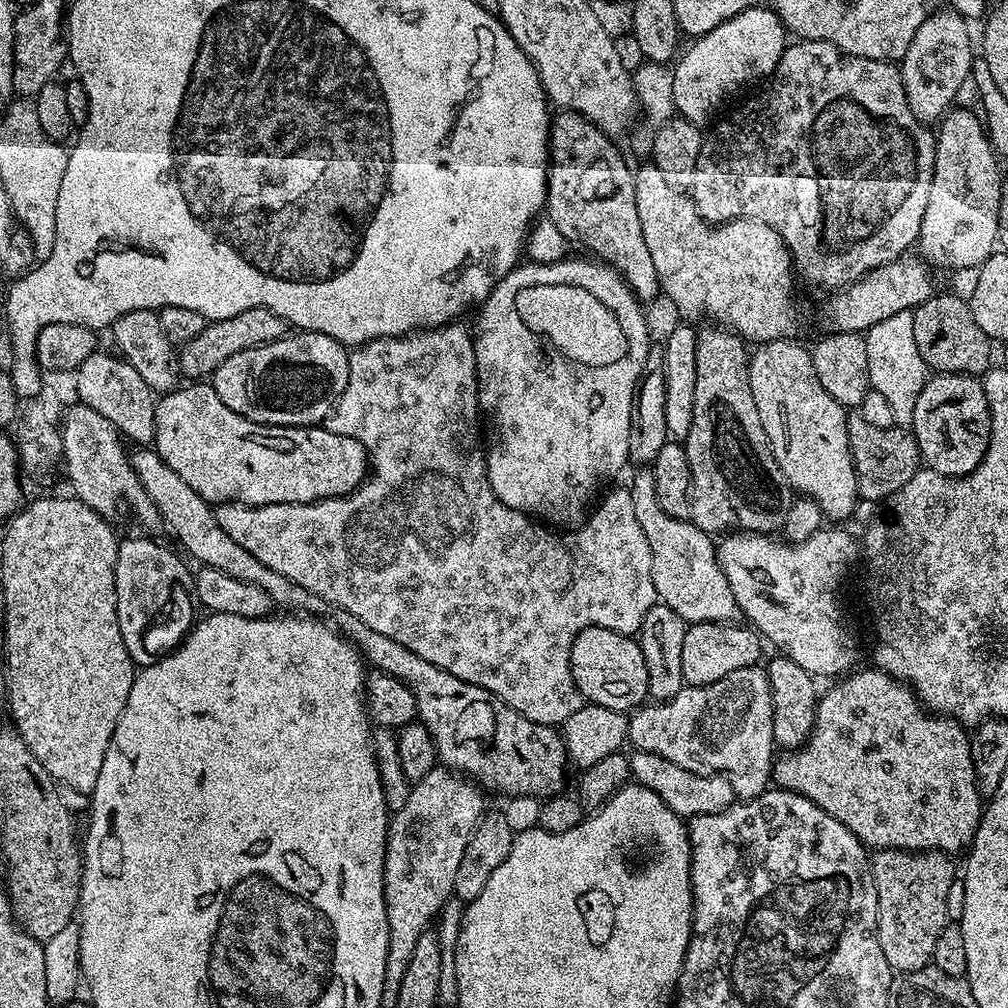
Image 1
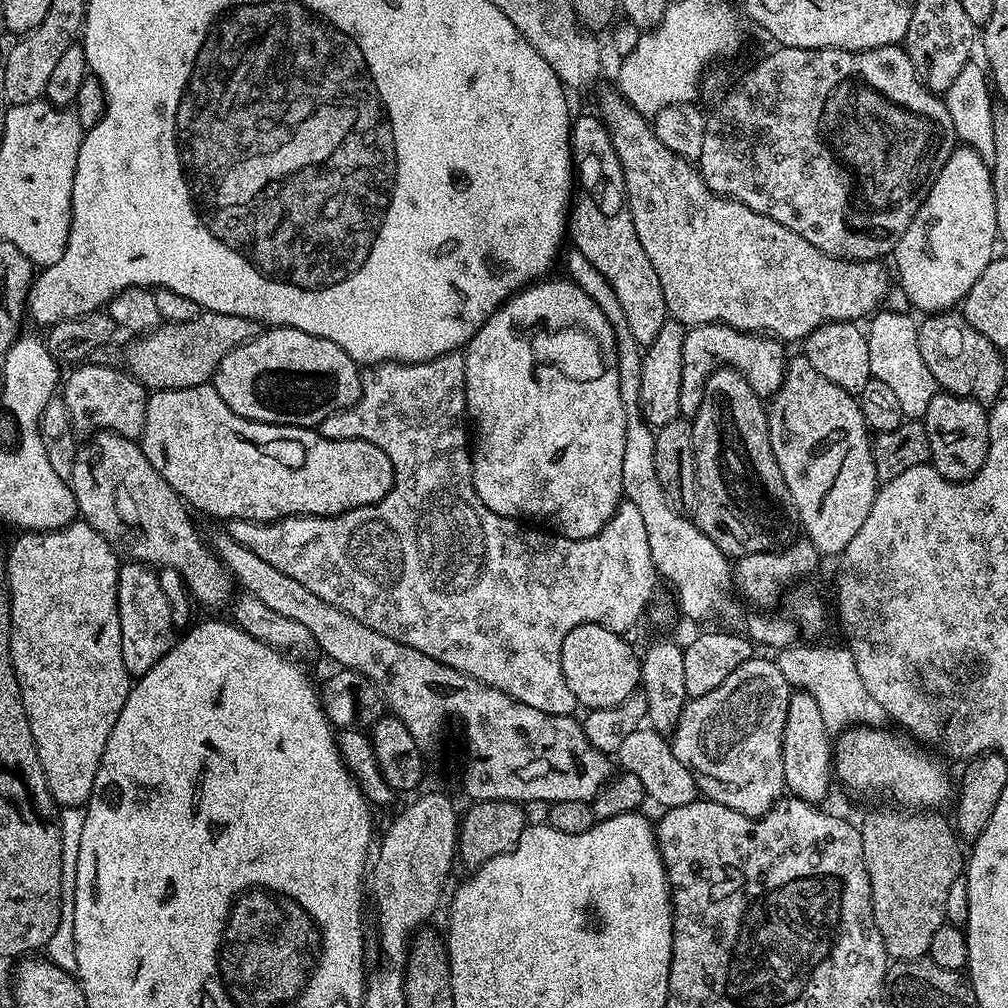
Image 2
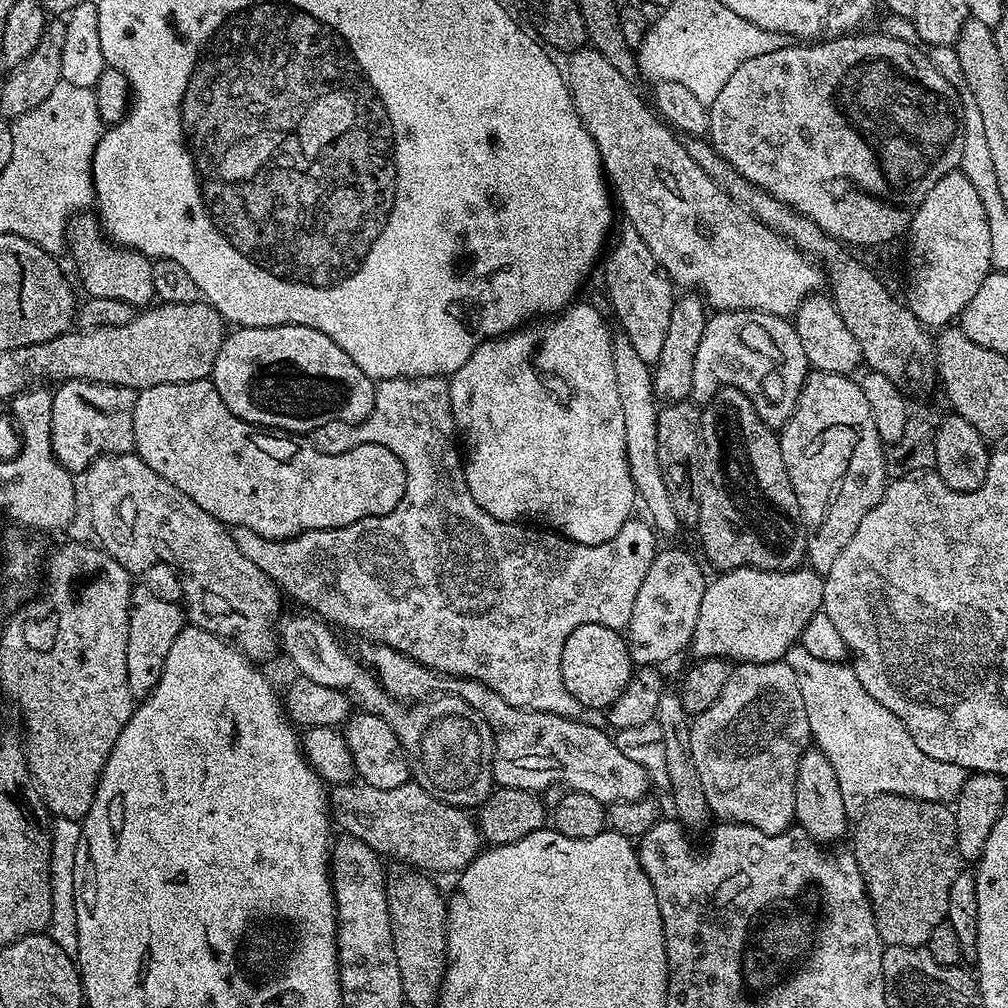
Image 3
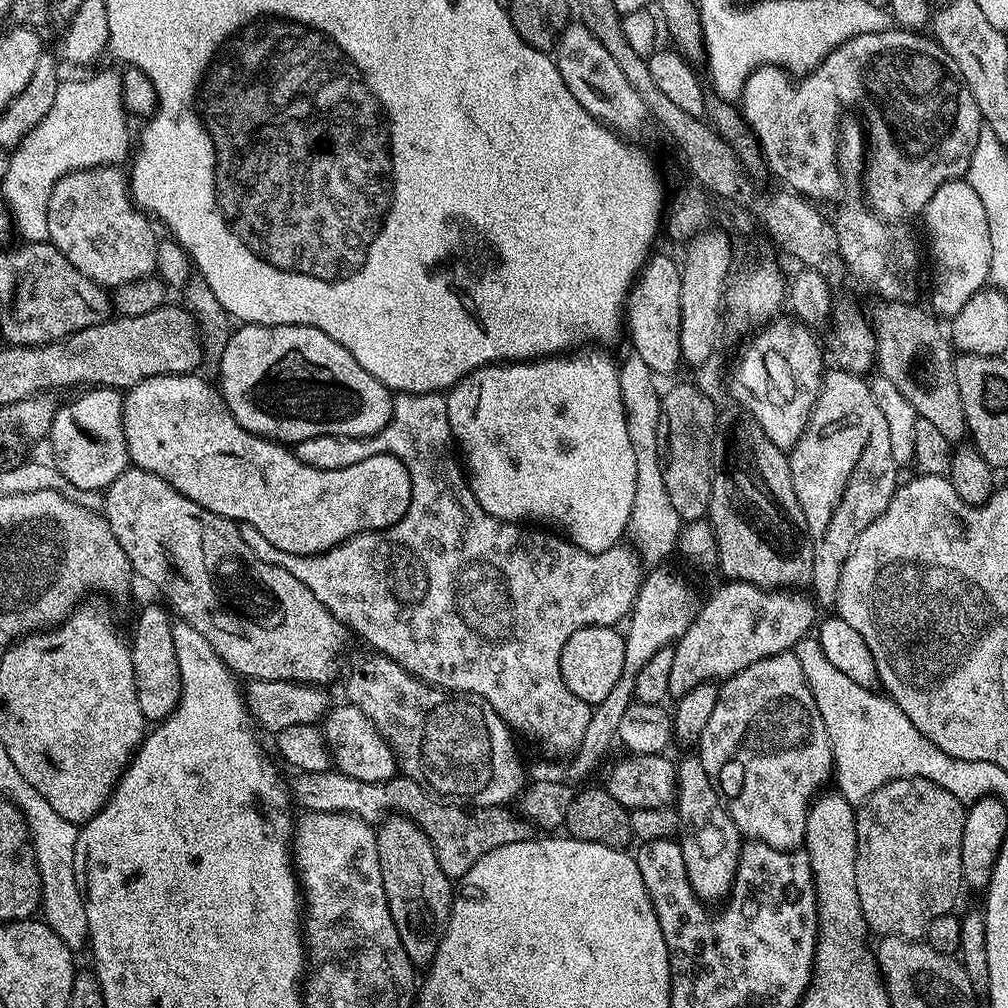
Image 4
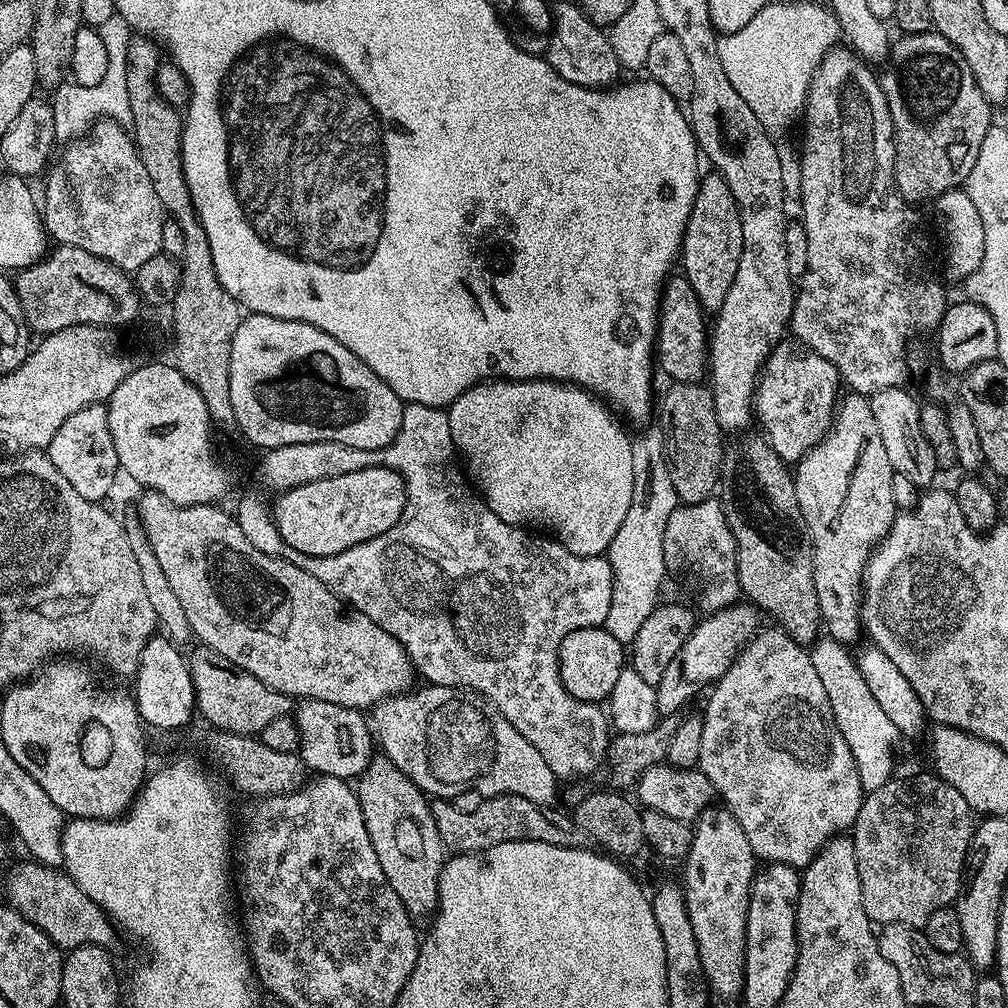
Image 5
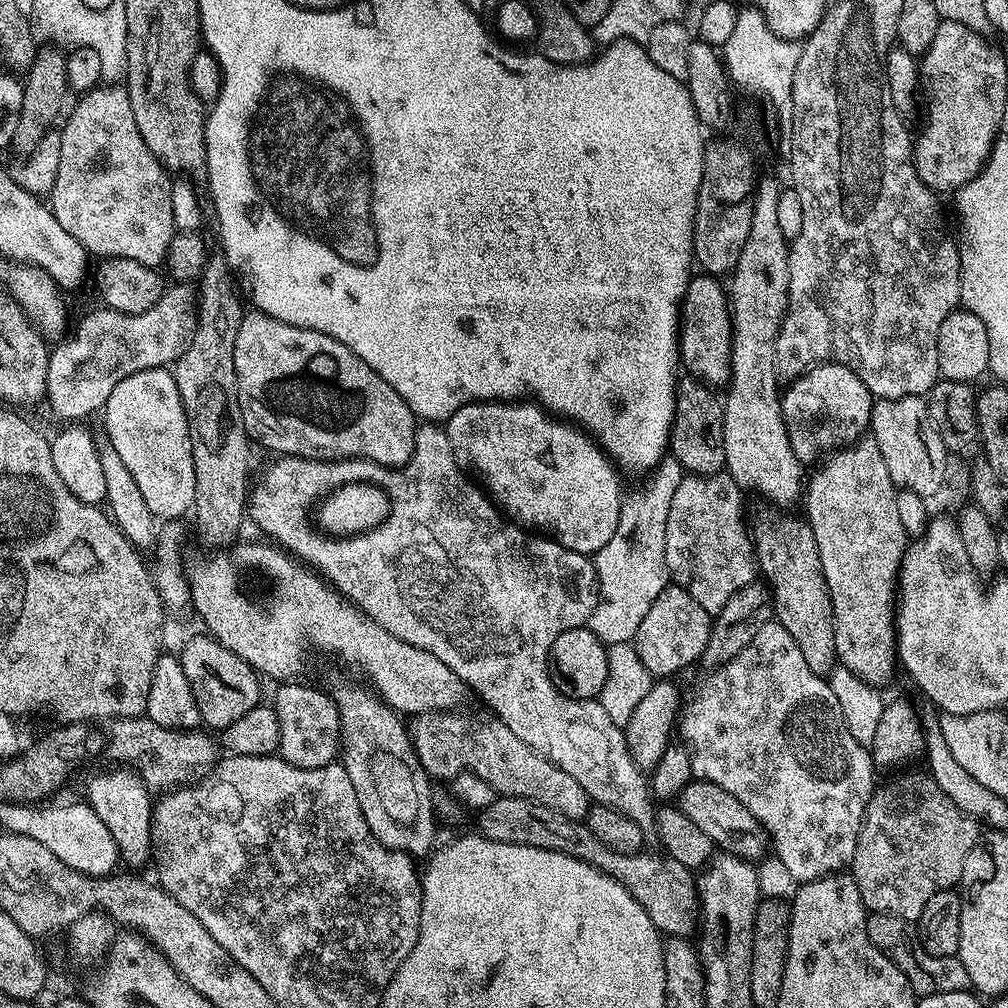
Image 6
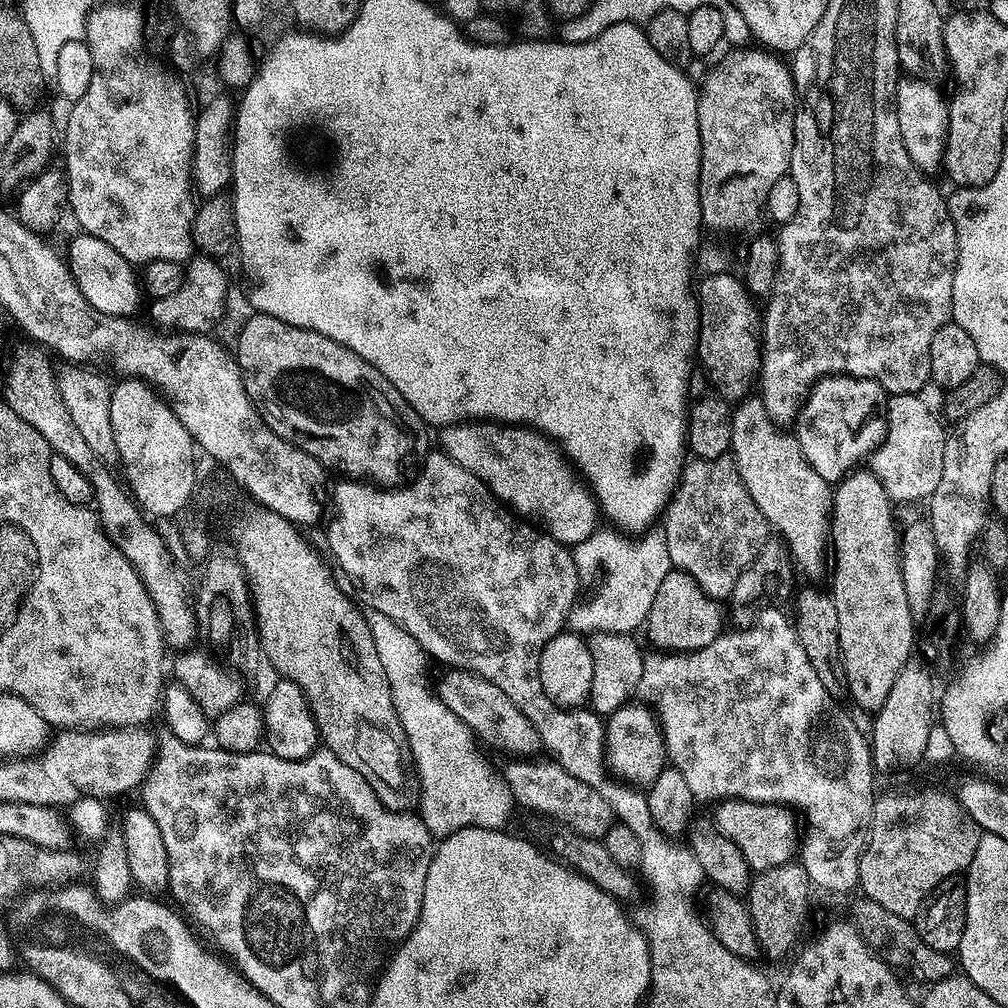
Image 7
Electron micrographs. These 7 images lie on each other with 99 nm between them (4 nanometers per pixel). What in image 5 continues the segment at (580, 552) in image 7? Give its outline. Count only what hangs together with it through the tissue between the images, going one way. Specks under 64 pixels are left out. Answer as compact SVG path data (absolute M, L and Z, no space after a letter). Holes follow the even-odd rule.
M652 426L637 437L634 436L631 441L634 498L630 498L630 510L626 510L626 518L622 521L622 526L618 526L618 534L614 534L614 542L610 542L606 553L612 567L612 597L610 610L602 625L625 646L631 645L646 618L657 607L658 592L668 574L664 560L663 536L668 518L680 502L670 480L660 428Z

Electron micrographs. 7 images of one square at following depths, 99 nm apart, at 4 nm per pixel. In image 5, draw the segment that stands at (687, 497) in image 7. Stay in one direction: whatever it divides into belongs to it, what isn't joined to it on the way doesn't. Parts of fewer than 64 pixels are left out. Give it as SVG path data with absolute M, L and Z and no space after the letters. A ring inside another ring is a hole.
M709 498L700 503L682 504L675 508L663 536L663 552L667 573L692 598L691 603L703 613L711 614L726 609L739 601L741 597L737 572L737 544L733 532L725 520L720 501Z

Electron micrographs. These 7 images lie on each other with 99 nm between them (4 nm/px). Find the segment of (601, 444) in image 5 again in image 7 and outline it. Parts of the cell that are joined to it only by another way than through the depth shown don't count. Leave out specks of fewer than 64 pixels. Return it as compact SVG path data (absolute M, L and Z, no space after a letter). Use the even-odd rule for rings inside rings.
M461 422L441 427L439 432L439 447L447 456L454 458L454 462L458 462L462 470L470 470L470 474L474 474L474 478L485 484L492 491L492 495L511 509L517 517L539 526L559 544L575 546L586 542L591 536L595 536L601 527L602 508L598 503L597 493L589 487L585 477L574 467L565 449L552 437L545 436L543 432L538 432L531 426L499 422Z

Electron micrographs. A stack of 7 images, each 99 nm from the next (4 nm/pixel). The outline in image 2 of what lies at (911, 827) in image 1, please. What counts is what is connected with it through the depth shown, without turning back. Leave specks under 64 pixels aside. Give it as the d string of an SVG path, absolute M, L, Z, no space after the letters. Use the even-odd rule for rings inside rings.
M853 726L845 728L834 740L835 779L839 783L841 780L850 791L861 792L864 796L872 796L875 792L889 792L897 800L897 802L895 801L897 805L908 810L940 810L940 807L947 800L949 803L953 799L954 776L948 773L947 766L943 764L945 761L935 751L921 746L913 737L903 731L895 731L891 732L888 726Z

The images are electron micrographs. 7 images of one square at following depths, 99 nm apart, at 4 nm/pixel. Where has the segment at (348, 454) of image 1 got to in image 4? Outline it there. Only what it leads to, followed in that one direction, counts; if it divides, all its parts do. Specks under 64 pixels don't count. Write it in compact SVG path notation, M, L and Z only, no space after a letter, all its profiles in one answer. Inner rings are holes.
M200 374L146 378L127 389L123 398L128 459L135 467L162 478L178 494L214 514L254 526L270 546L278 546L286 554L313 556L360 532L389 528L404 517L410 506L410 474L397 456L374 454L334 470L310 466L296 457L291 447L246 431L230 414L219 387L203 380Z

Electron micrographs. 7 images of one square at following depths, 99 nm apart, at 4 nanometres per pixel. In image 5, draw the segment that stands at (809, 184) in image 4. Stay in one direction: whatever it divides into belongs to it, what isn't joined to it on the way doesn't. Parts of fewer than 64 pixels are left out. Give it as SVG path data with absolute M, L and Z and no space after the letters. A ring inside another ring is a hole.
M933 30L923 32L922 34L907 34L899 37L901 40L891 45L890 48L890 64L896 67L896 76L892 72L888 72L882 76L882 87L884 89L884 97L888 100L888 109L890 110L890 118L892 125L896 131L896 190L909 202L921 202L920 200L935 201L937 196L944 192L949 192L951 188L959 188L967 181L970 170L974 170L974 162L978 162L978 149L985 144L984 139L988 132L993 131L992 112L993 105L988 103L986 94L982 94L982 90L978 86L978 82L974 78L974 74L970 70L970 66L966 64L966 58L962 56L945 36Z

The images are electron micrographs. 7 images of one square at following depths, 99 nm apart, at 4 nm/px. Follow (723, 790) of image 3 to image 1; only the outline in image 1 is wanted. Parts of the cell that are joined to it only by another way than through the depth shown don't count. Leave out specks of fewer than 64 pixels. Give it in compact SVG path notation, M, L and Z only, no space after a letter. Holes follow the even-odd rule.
M760 666L734 670L734 674L706 686L686 686L669 700L645 703L631 713L628 721L628 744L633 749L658 754L699 776L712 778L715 772L721 772L719 775L730 782L733 797L741 801L760 796L769 787L775 743L770 682L767 671Z

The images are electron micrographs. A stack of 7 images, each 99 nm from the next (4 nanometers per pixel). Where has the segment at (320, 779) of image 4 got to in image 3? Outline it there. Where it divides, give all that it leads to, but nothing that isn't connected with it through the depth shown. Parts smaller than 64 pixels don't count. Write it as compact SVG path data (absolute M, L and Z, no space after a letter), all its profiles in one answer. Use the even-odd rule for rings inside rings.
M363 782L341 784L333 787L330 792L330 812L344 823L344 832L353 836L356 840L366 842L381 857L388 855L401 856L402 859L412 859L417 869L428 874L436 872L453 872L459 874L475 856L482 851L482 837L480 825L472 820L467 811L456 808L453 804L444 804L438 798L434 798L418 782L409 782L402 786L394 786L394 790L378 790L374 786Z

